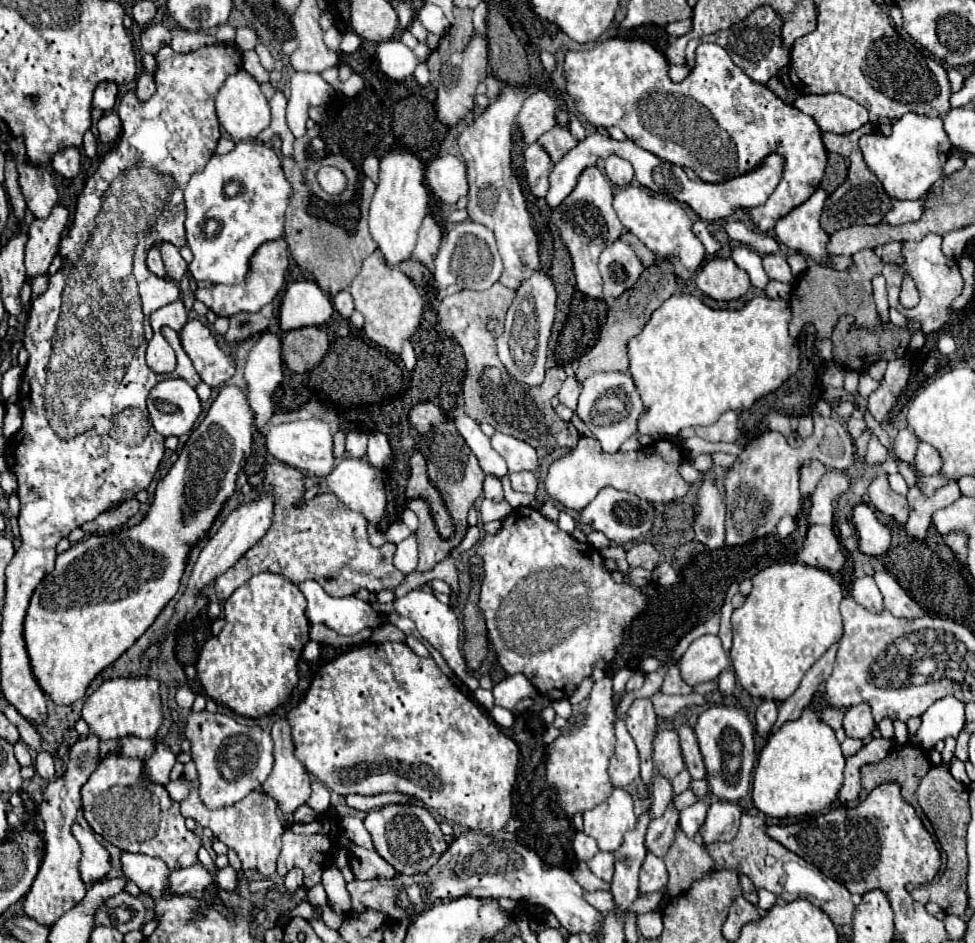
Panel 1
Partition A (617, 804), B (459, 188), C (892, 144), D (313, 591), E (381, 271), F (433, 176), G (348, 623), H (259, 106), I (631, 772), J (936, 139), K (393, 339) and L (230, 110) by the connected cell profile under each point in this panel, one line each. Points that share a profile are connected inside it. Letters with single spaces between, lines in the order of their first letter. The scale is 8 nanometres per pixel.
A
B F
C J
D G
E K
H L
I

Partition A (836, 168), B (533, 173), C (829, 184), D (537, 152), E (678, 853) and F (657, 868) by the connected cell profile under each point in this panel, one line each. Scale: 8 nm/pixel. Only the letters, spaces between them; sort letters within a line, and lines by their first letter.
A C
B D
E
F

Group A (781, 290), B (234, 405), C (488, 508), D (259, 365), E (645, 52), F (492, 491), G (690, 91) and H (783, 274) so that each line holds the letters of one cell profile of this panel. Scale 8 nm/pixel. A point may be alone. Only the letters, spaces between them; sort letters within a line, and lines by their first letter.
A
B
C
D
E G
F
H

